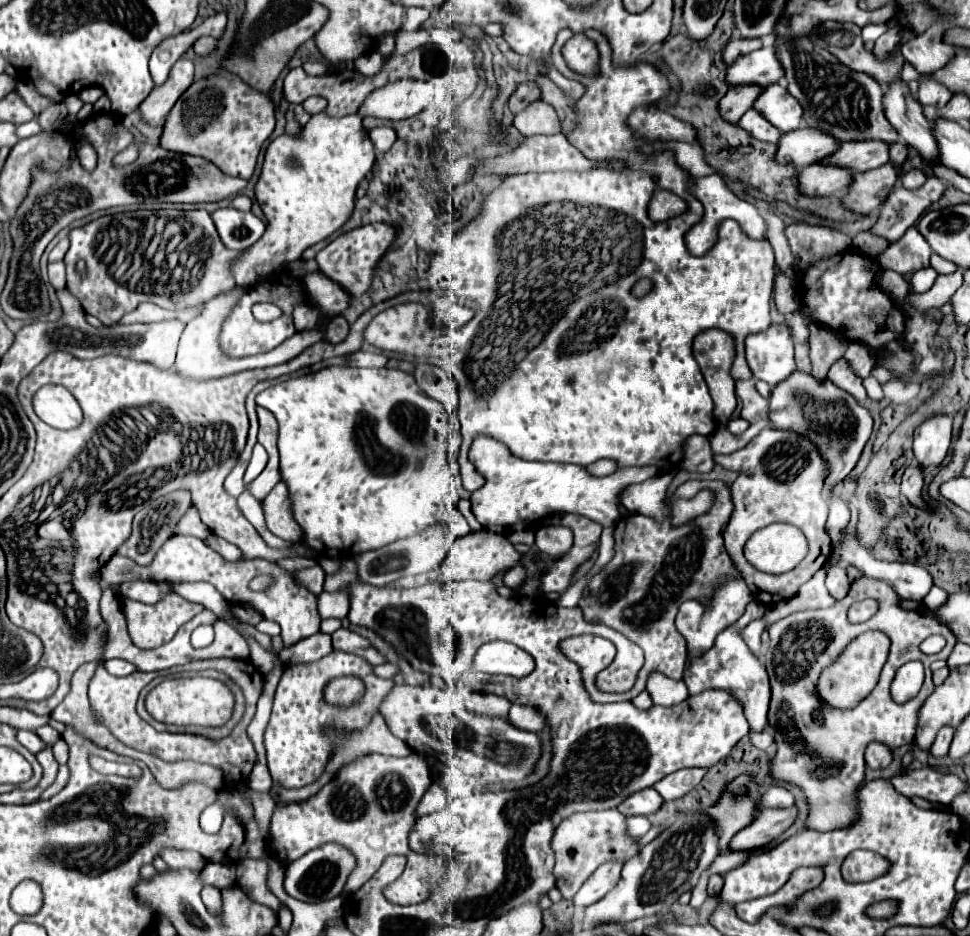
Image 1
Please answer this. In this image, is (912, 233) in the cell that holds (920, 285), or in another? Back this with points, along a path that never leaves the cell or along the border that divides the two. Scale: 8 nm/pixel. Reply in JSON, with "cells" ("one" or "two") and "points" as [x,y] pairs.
{"cells":"two","points":[[909,278],[912,277],[915,273],[917,273],[917,271],[920,271],[921,269],[930,266]]}

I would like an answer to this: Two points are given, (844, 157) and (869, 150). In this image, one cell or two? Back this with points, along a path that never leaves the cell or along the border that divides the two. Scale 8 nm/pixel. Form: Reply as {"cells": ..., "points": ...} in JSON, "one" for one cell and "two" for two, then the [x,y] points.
{"cells":"one","points":[[868,149]]}

